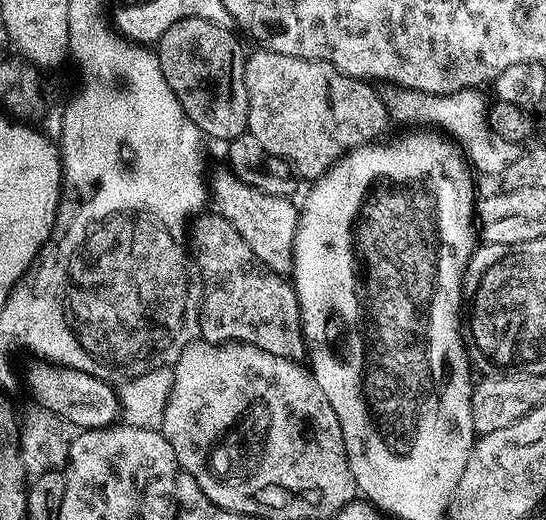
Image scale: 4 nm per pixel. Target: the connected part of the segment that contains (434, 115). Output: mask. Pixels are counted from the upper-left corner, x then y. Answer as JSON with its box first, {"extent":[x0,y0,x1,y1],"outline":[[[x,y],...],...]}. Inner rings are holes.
{"extent":[380,85,521,178],"outline":[[[386,85],[380,91],[390,121],[405,126],[435,126],[449,132],[470,166],[472,164],[477,171],[497,178],[508,168],[509,163],[519,157],[521,150],[514,141],[491,132],[487,120],[489,104],[485,102],[483,94],[480,89],[466,88],[453,94],[433,95],[395,85]],[[483,152],[495,152],[495,156],[491,156],[491,160],[483,160]]]}

